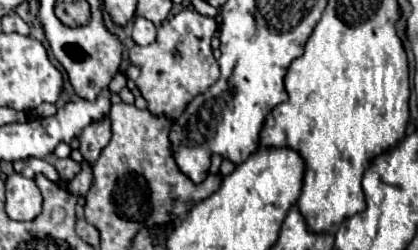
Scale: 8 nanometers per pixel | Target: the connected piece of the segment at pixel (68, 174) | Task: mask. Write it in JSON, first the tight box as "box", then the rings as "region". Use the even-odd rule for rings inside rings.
{"box":[52,157,80,181],"region":[[[54,157],[52,163],[54,163],[56,171],[60,173],[60,179],[64,179],[64,181],[72,181],[72,179],[80,173],[80,163],[76,163],[76,161],[70,159],[70,157],[66,157],[66,159]]]}

